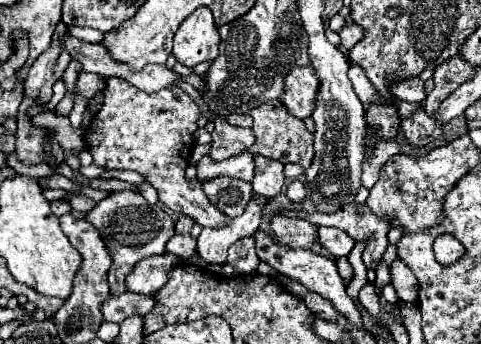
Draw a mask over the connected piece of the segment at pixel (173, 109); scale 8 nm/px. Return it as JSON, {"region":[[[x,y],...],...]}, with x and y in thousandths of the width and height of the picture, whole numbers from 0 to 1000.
{"region":[[[227,224],[218,299],[177,375],[177,427],[206,485],[293,503],[326,549],[331,584],[364,619],[401,631],[418,660],[459,660],[472,648],[472,625],[435,590],[414,526],[385,520],[385,491],[405,427],[401,387],[410,381],[414,340],[414,311],[372,253],[293,270],[293,259],[277,259],[277,247],[252,235],[252,224]]]}

